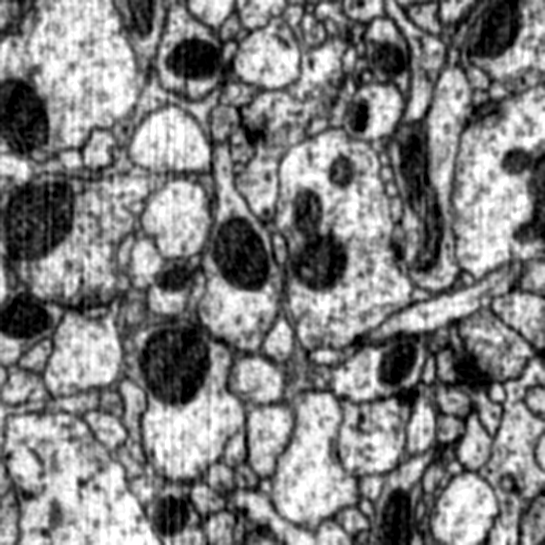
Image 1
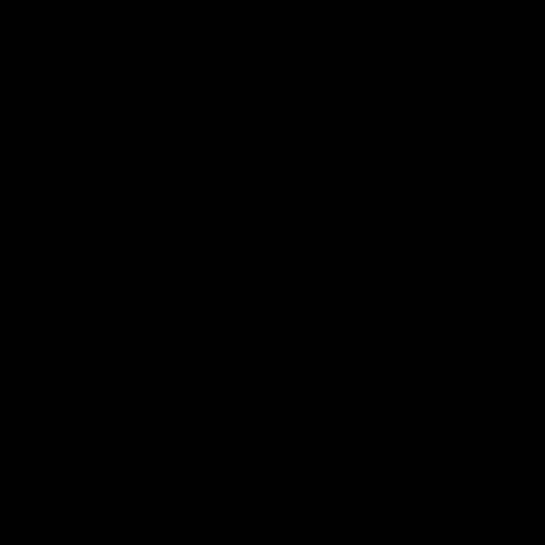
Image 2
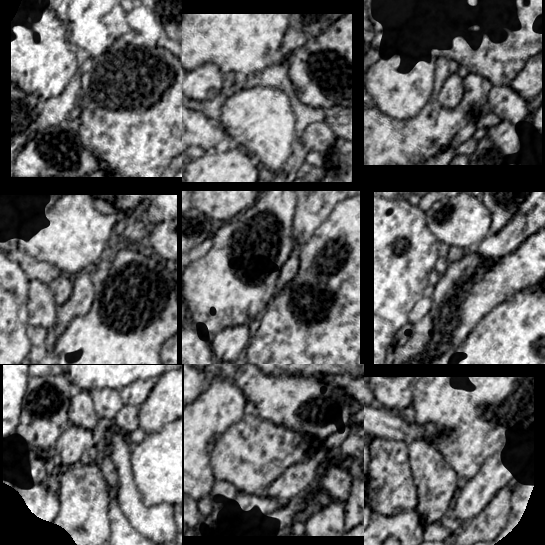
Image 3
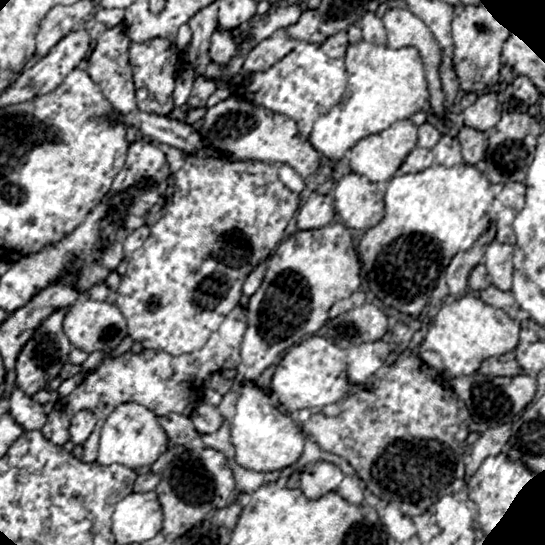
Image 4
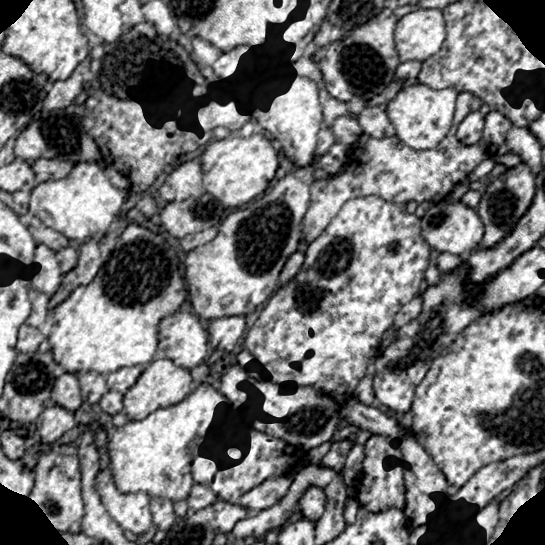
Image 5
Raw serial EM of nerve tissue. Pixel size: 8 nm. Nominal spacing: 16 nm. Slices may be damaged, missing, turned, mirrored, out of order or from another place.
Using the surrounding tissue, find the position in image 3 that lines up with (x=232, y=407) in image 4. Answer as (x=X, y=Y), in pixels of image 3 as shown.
(x=294, y=150)

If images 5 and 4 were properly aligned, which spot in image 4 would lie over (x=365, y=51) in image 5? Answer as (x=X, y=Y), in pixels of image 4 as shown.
(x=191, y=498)

